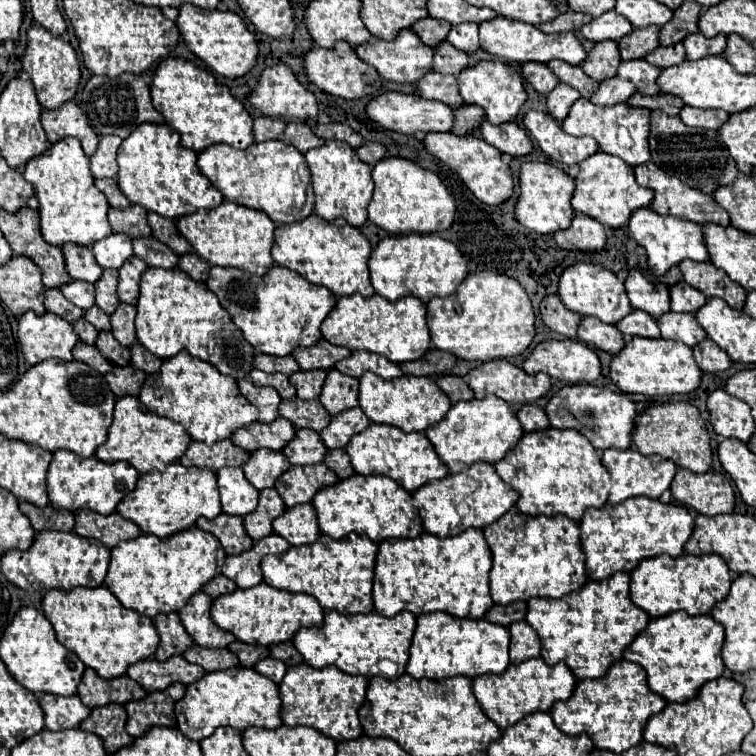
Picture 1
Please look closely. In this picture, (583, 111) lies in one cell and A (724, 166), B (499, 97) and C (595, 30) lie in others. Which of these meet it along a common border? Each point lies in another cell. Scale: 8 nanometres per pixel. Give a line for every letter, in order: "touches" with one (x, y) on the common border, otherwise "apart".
A: touches (649, 135)
B: apart
C: apart

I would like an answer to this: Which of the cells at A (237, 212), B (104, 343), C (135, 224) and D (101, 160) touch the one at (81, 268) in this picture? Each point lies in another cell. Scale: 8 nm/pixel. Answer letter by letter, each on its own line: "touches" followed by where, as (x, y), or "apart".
A: apart
B: apart
C: apart
D: apart

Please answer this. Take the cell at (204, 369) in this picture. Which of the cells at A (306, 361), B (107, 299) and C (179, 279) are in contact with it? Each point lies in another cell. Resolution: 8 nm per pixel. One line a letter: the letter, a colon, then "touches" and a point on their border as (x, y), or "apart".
A: apart
B: apart
C: touches (205, 362)

